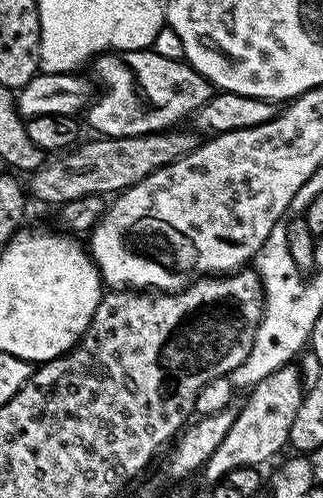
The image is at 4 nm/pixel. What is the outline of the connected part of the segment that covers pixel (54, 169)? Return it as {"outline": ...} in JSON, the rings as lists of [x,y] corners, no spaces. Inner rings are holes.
{"outline":[[[168,129],[156,131],[154,135],[137,137],[91,137],[91,140],[80,142],[74,149],[60,154],[52,161],[44,162],[38,171],[30,176],[29,191],[43,203],[62,205],[77,197],[90,195],[114,196],[127,191],[133,185],[145,181],[149,173],[157,173],[165,165],[196,151],[201,139],[194,130]],[[35,194],[35,195],[34,195]]]}

